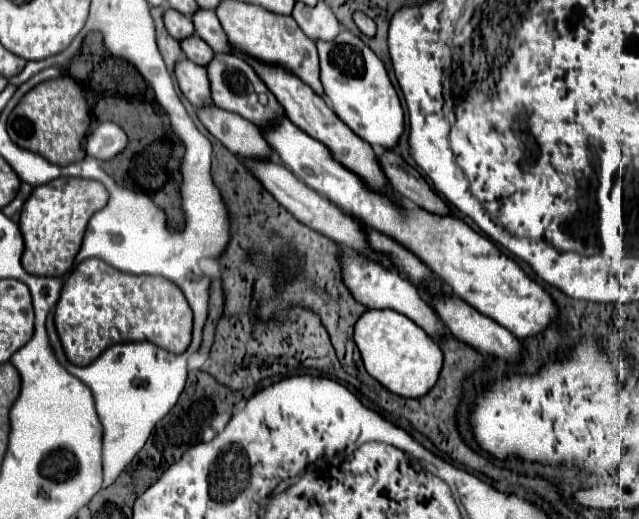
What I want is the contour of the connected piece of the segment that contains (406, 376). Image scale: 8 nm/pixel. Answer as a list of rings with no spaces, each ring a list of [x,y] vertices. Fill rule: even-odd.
[[[369,309],[355,325],[355,343],[361,351],[367,373],[401,397],[421,397],[437,381],[443,361],[439,345],[419,325],[397,311]]]

